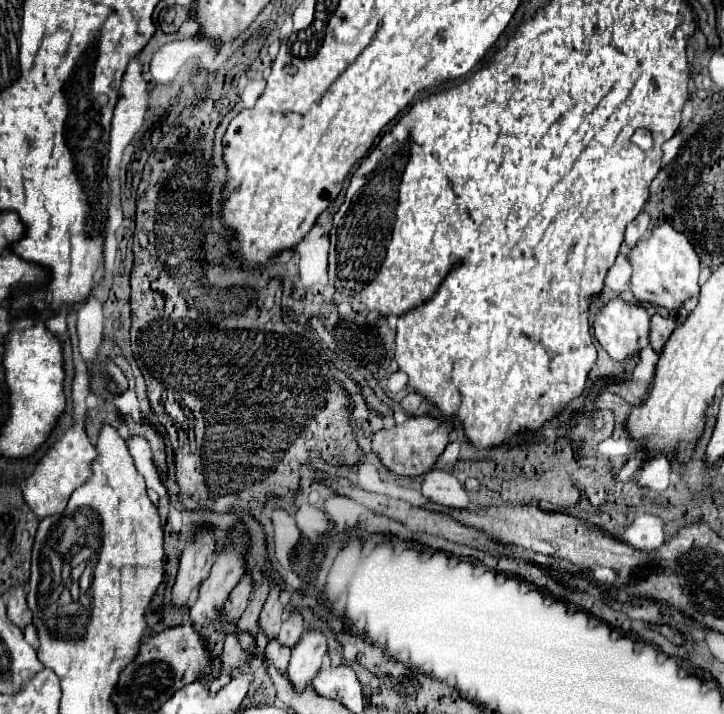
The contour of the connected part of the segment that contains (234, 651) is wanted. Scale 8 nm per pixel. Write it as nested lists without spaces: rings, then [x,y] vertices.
[[[227,634],[227,640],[225,640],[225,648],[223,648],[223,668],[239,668],[241,664],[247,662],[247,654],[241,650],[237,638],[233,634]]]

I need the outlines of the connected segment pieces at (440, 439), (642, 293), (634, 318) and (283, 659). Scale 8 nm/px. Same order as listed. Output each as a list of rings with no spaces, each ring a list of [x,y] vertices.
[[[431,414],[409,416],[403,424],[395,424],[393,428],[379,430],[373,436],[373,452],[395,474],[421,476],[421,474],[429,472],[435,466],[437,458],[443,454],[445,446],[449,444],[451,424],[453,424],[453,420],[437,418],[437,416],[431,416]]]
[[[669,222],[655,226],[649,236],[641,238],[627,254],[631,264],[631,292],[637,302],[651,302],[667,310],[679,310],[681,304],[699,292],[699,256],[685,234],[677,232]]]
[[[609,300],[595,312],[593,330],[607,354],[623,362],[649,344],[649,312],[643,306]]]
[[[269,638],[267,642],[267,656],[269,662],[277,668],[281,668],[281,672],[287,672],[287,664],[289,664],[289,648],[285,648],[283,644],[279,644],[277,638]]]

